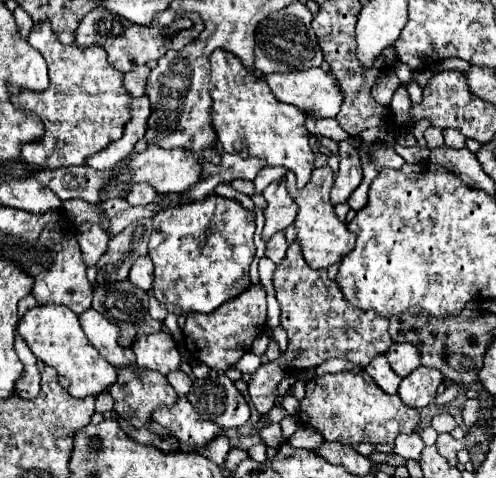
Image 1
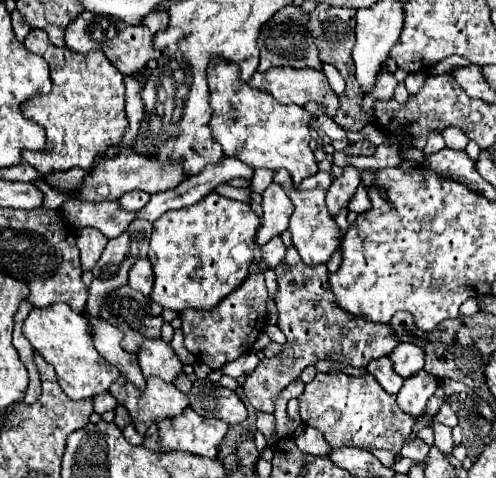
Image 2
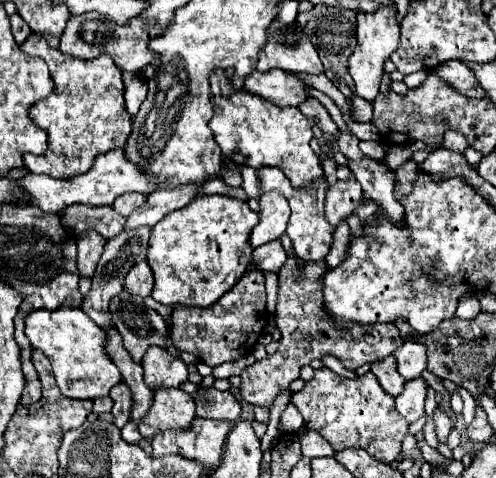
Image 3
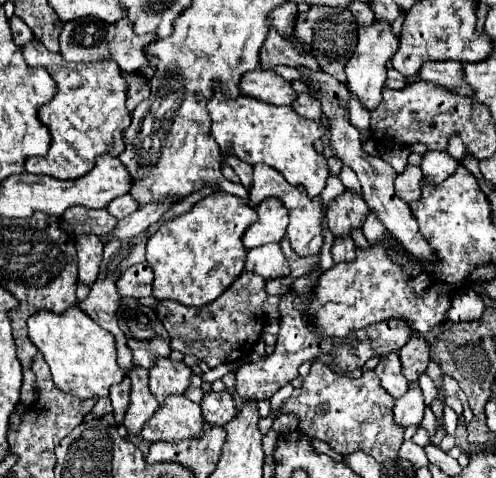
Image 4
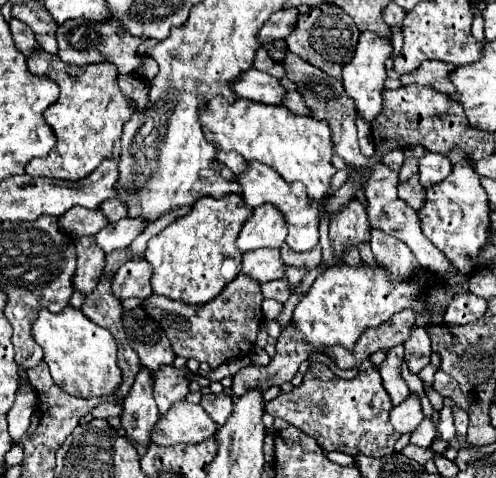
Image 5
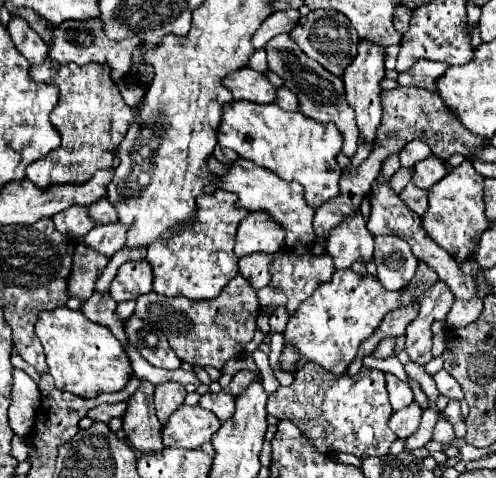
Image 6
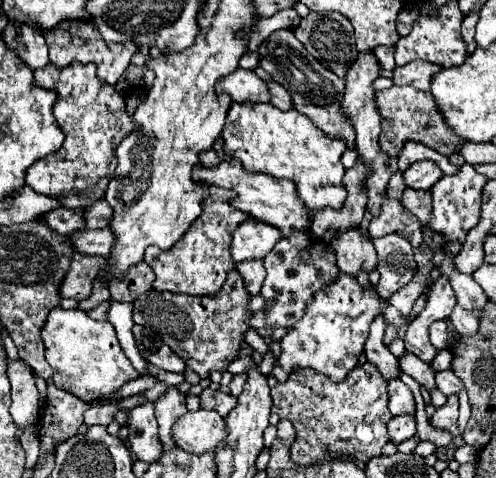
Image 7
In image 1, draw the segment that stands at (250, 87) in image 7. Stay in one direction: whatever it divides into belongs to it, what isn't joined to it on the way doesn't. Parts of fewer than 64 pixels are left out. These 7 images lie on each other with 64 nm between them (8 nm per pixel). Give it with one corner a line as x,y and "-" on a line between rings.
310,68
310,70
290,72
290,74
268,74
266,82
280,102
292,104
316,118
334,118
340,112
340,104
344,100
342,90
338,88
336,76
330,72
324,72
322,68

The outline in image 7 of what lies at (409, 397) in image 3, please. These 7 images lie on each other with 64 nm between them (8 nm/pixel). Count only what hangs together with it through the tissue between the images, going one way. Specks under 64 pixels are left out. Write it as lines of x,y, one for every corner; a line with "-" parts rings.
404,414
404,416
394,416
388,422
388,432
392,442
404,442
416,434
416,416
414,414

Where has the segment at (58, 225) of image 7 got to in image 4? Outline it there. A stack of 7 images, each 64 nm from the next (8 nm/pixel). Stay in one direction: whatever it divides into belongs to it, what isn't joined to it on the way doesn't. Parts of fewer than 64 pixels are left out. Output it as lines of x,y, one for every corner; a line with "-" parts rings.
72,206
62,214
62,224
70,224
70,234
96,234
96,236
108,236
112,228
116,228
118,218
108,214
106,208
90,210
84,206

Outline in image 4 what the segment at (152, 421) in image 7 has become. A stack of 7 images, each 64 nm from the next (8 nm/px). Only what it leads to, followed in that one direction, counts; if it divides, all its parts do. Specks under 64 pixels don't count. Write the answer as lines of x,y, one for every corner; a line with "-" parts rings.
130,368
126,376
132,382
130,406
124,418
124,426
130,434
140,434
144,422
156,412
158,400
148,392
148,370
146,368

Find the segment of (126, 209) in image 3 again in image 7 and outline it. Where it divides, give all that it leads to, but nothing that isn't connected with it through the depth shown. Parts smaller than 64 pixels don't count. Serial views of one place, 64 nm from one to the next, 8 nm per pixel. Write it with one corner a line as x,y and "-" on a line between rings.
104,198
96,200
92,208
86,208
84,212
86,228
106,228
112,220
112,208
108,208
108,202

